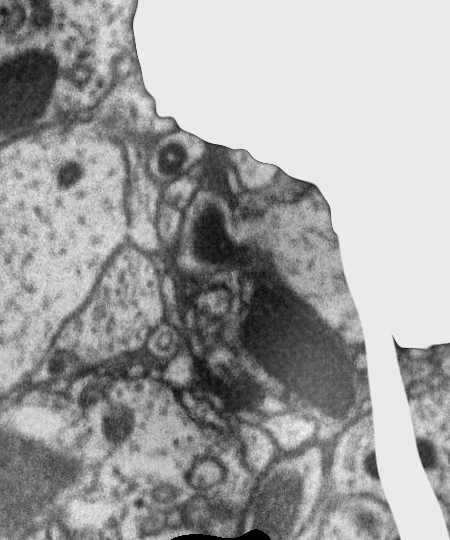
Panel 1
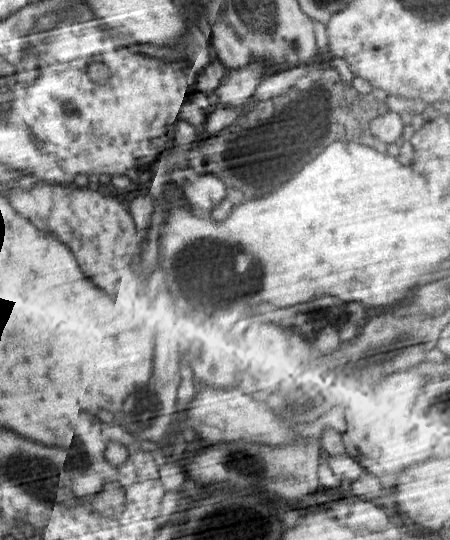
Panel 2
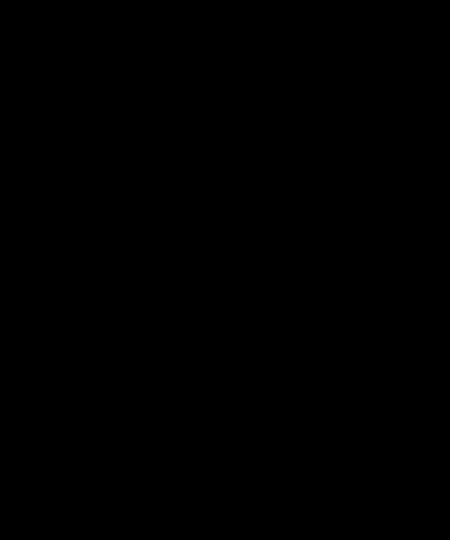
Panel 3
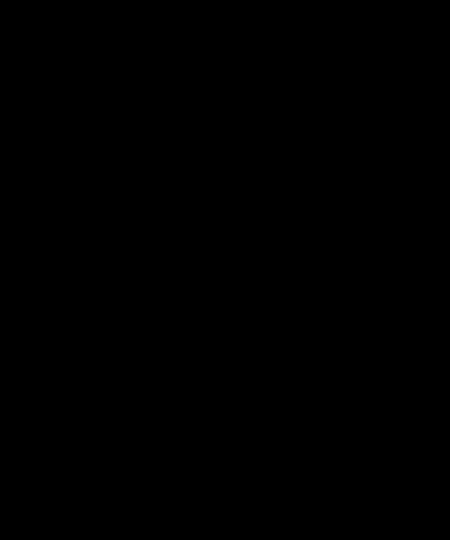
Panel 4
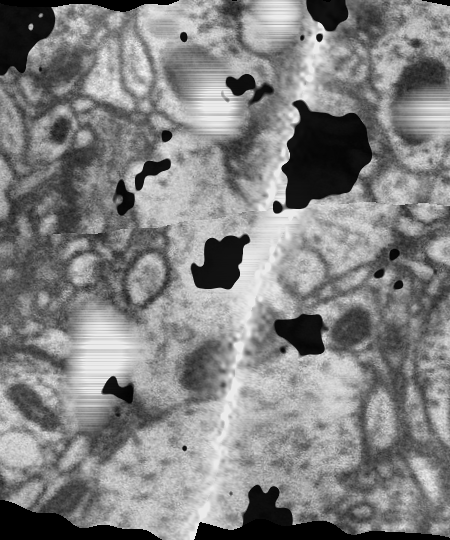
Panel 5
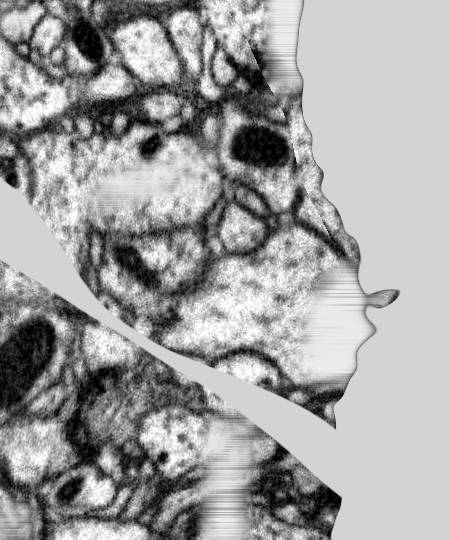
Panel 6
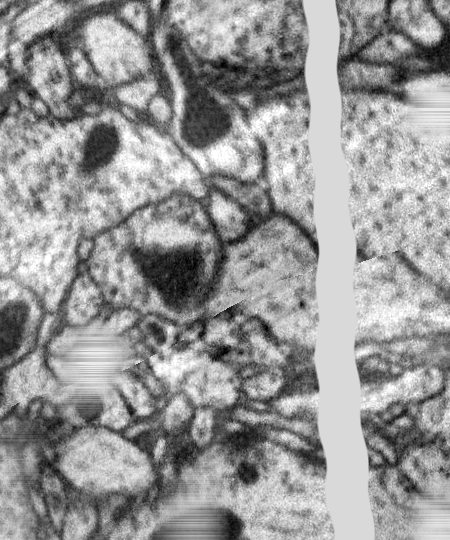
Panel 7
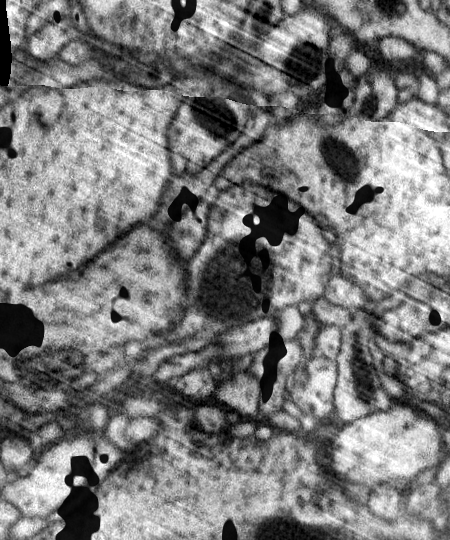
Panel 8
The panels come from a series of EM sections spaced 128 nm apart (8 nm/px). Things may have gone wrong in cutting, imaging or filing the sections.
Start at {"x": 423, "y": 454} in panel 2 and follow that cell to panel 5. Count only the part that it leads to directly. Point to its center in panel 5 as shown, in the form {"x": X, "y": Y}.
{"x": 397, "y": 194}

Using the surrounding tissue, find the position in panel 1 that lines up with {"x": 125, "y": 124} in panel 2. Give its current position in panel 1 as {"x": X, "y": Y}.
{"x": 155, "y": 429}

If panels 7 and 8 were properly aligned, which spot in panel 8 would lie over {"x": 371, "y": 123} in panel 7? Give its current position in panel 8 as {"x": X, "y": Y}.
{"x": 77, "y": 122}

